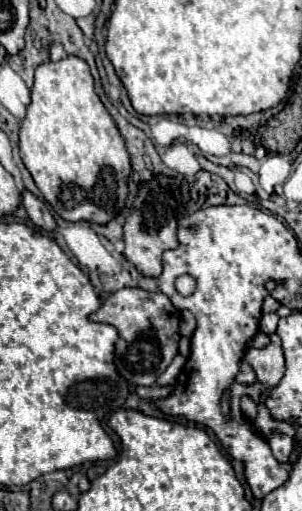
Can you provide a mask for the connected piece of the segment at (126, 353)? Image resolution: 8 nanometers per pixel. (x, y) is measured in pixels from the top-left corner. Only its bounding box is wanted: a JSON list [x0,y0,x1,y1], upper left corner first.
[90,288,180,386]

